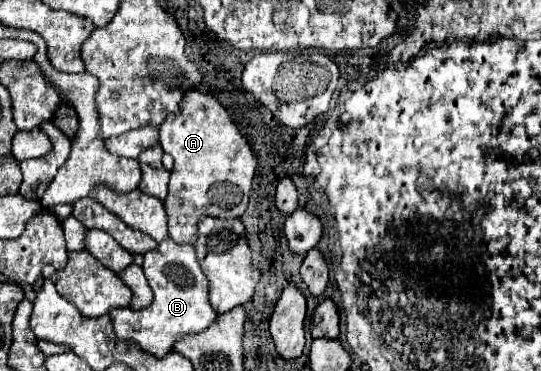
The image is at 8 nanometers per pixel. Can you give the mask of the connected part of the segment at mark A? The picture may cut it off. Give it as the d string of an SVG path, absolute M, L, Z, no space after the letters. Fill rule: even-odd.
M188 90L180 100L178 114L170 114L158 130L162 150L174 158L168 196L164 200L170 238L194 244L196 222L202 216L240 218L248 206L250 184L258 162L224 106L204 92Z

